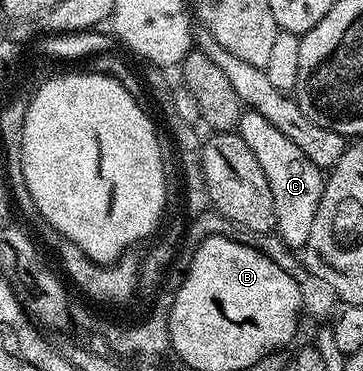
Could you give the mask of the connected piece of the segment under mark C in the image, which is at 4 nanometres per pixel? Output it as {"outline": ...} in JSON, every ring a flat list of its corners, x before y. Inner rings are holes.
{"outline":[[247,109,239,118,237,133,245,145,249,145,253,157,265,169,265,178,269,181,269,189,273,189,273,209,275,210,274,234,281,242,292,249,303,249,309,241,312,231,313,217,317,214,318,203,321,201,325,175,285,133,281,133,261,117,261,113]]}

